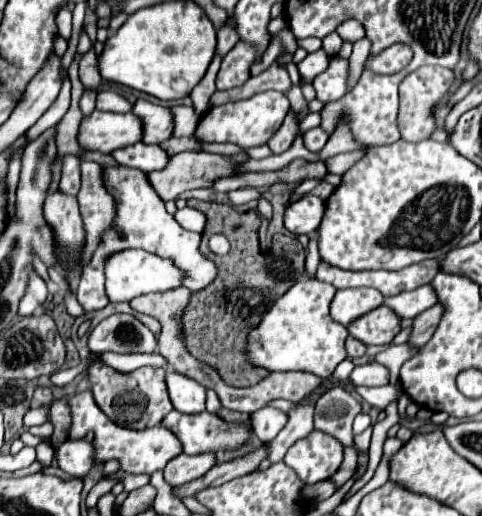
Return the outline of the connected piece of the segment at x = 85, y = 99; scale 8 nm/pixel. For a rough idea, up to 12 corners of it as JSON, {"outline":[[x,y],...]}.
{"outline":[[88,88],[80,98],[80,110],[84,116],[94,112],[96,92]]}

